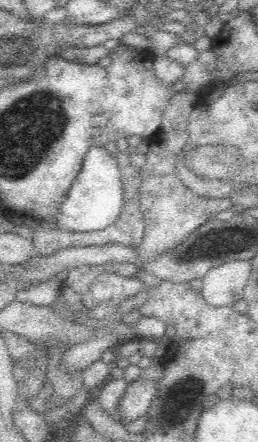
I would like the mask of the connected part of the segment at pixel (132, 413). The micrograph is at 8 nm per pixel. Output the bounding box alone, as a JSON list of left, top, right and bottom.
[118,380,157,423]

